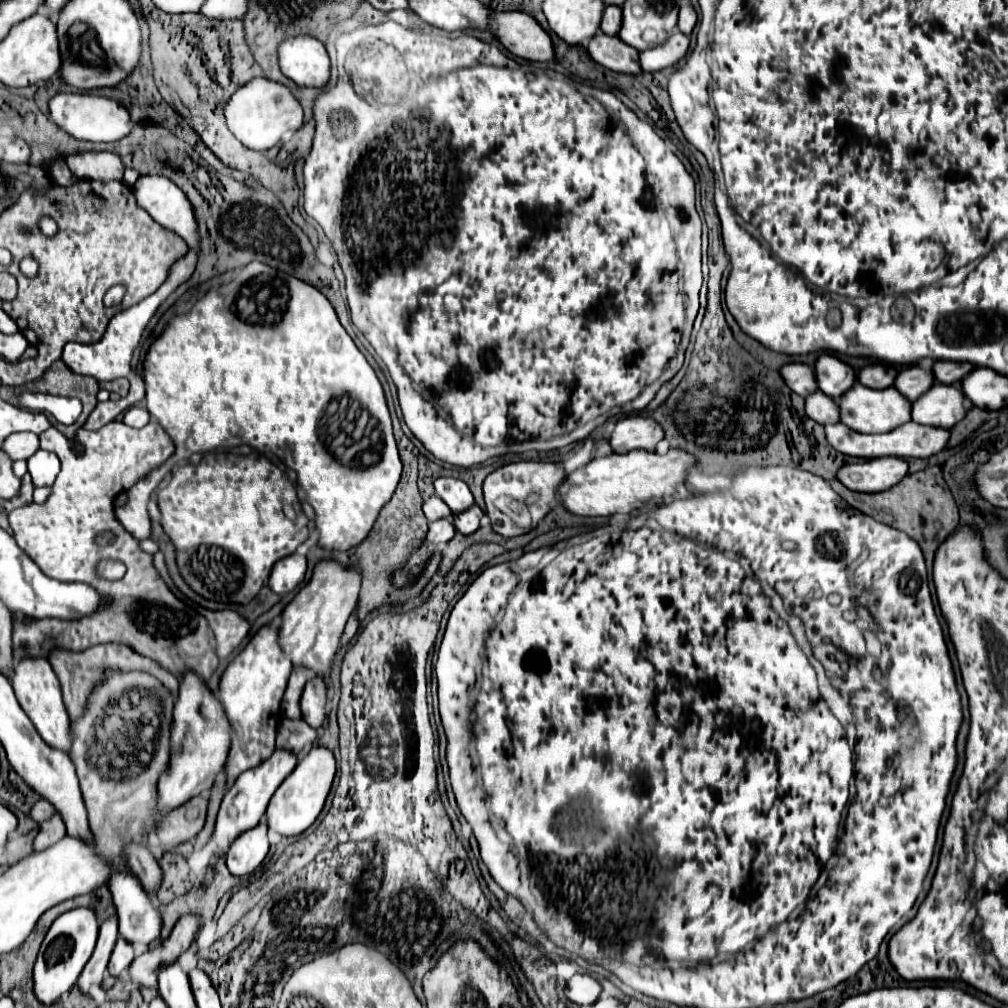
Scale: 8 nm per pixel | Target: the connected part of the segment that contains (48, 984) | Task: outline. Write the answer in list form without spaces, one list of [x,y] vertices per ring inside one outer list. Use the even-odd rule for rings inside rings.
[[[73,909],[63,913],[49,927],[33,967],[33,993],[43,1005],[53,1005],[63,993],[67,993],[79,979],[85,963],[89,961],[99,933],[99,923],[93,909]]]

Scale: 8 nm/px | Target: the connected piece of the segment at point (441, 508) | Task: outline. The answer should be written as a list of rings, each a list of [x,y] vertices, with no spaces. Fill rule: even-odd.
[[[431,495],[431,497],[423,503],[423,511],[425,511],[425,517],[427,517],[429,521],[451,517],[449,507],[447,507],[441,499],[437,499],[437,495]]]

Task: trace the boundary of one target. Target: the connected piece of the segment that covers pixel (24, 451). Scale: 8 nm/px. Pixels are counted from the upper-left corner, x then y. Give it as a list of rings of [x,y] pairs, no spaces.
[[[13,433],[7,441],[5,441],[5,451],[9,453],[9,457],[13,461],[17,459],[29,459],[33,455],[33,451],[39,449],[39,437],[33,433]]]

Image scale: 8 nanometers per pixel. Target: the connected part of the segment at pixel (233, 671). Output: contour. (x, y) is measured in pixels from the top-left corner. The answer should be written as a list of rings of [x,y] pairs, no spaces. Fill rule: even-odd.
[[[263,625],[247,647],[229,663],[221,677],[219,699],[227,711],[229,723],[233,727],[233,743],[227,759],[229,779],[237,779],[243,771],[257,767],[257,763],[265,761],[275,751],[275,733],[281,717],[281,699],[291,675],[293,663],[283,653],[279,645],[279,629],[271,625]],[[261,713],[263,713],[263,729],[261,729]]]

